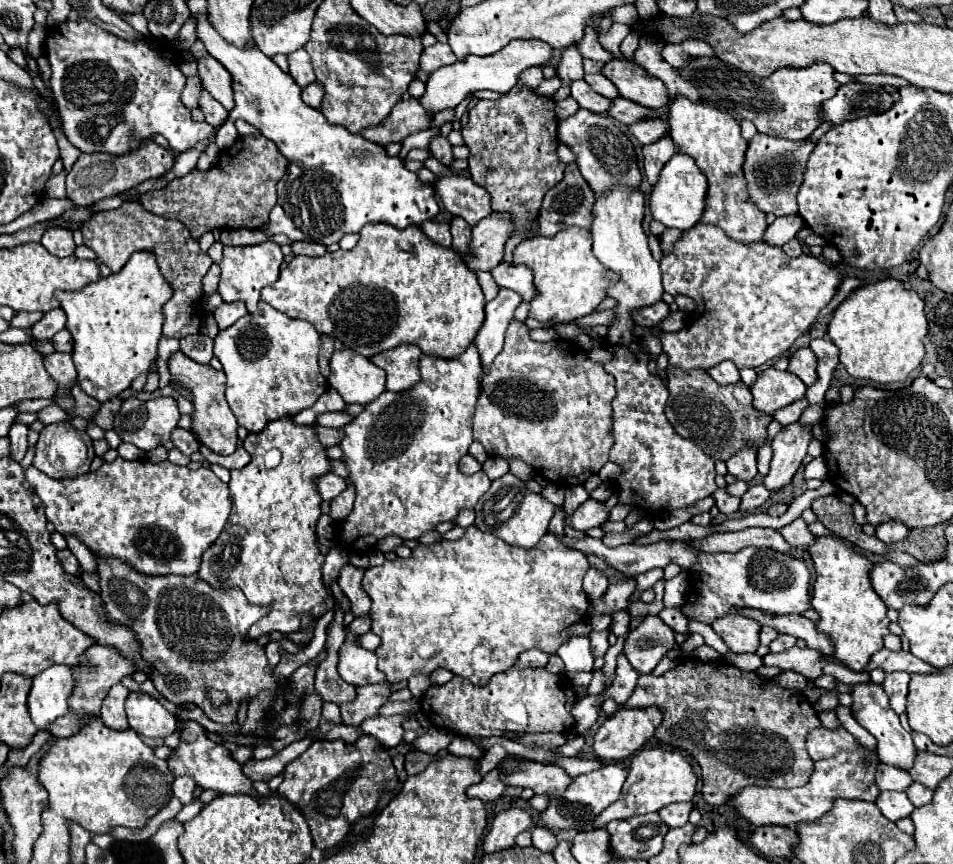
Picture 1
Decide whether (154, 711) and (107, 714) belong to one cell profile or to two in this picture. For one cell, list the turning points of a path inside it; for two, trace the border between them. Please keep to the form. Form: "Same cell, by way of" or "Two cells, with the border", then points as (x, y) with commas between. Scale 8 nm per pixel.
Two cells, with the border (129, 727), (129, 722), (125, 711), (125, 701), (130, 692)

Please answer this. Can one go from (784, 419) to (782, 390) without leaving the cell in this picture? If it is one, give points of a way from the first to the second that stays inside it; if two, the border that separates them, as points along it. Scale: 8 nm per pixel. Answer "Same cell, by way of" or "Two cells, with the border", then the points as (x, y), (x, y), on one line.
Two cells, with the border (773, 416), (780, 408), (792, 405), (794, 402), (796, 402), (796, 400), (801, 400), (805, 397)

